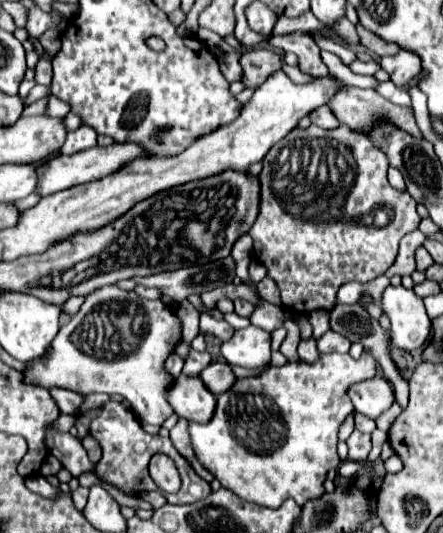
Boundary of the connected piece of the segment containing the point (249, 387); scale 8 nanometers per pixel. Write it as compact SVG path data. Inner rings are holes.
M363 351L363 355L359 359L353 359L351 355L339 355L339 353L321 354L319 359L315 363L305 363L305 361L297 361L297 363L285 363L281 367L273 367L269 365L263 373L259 373L257 377L245 377L245 379L237 379L235 385L227 391L227 393L221 393L217 395L217 405L215 405L215 413L211 417L209 423L195 423L195 421L189 421L189 433L191 433L191 447L195 449L195 457L199 459L199 463L213 473L213 477L221 483L223 489L235 493L239 499L243 501L249 501L249 503L257 503L257 505L263 505L263 507L279 507L285 499L293 497L297 501L297 505L303 505L305 501L309 499L315 499L315 497L321 497L325 493L323 489L323 481L325 481L325 475L329 469L333 467L339 467L339 455L337 455L337 431L339 431L339 425L345 421L347 415L353 413L353 403L351 399L347 397L347 387L353 385L353 383L359 383L359 381L365 381L365 379L371 379L375 377L377 373L377 362L371 353Z

